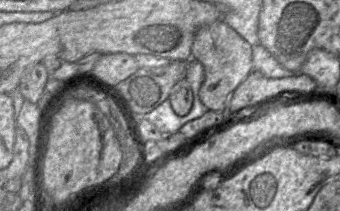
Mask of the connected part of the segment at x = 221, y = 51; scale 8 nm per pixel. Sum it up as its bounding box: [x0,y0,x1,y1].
[192,19,253,112]

